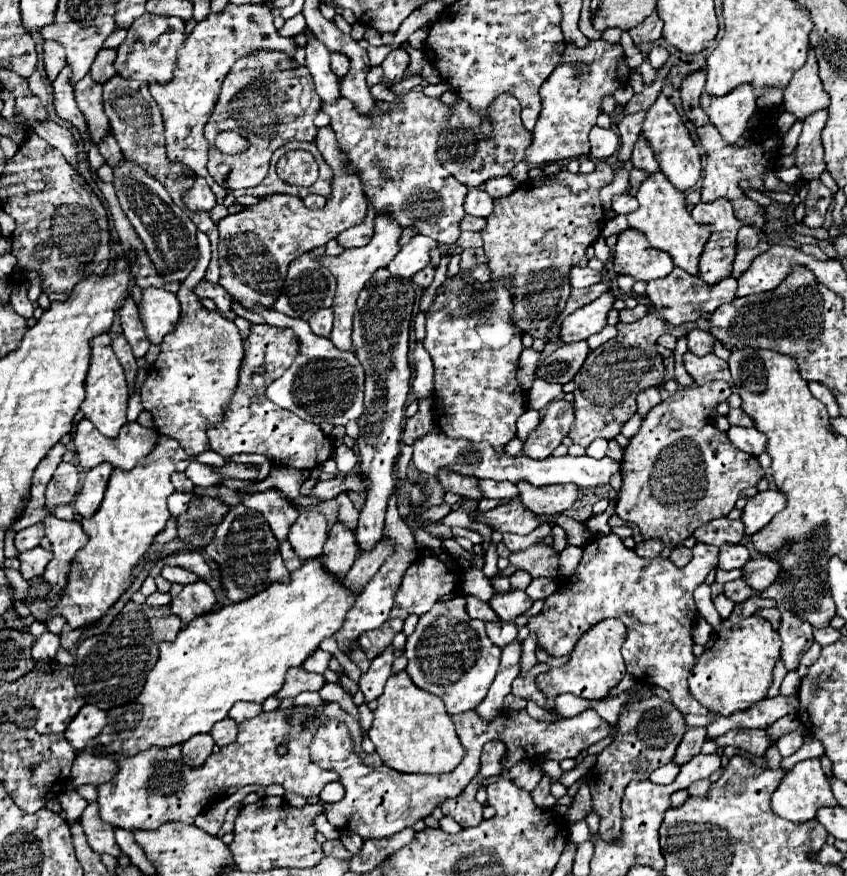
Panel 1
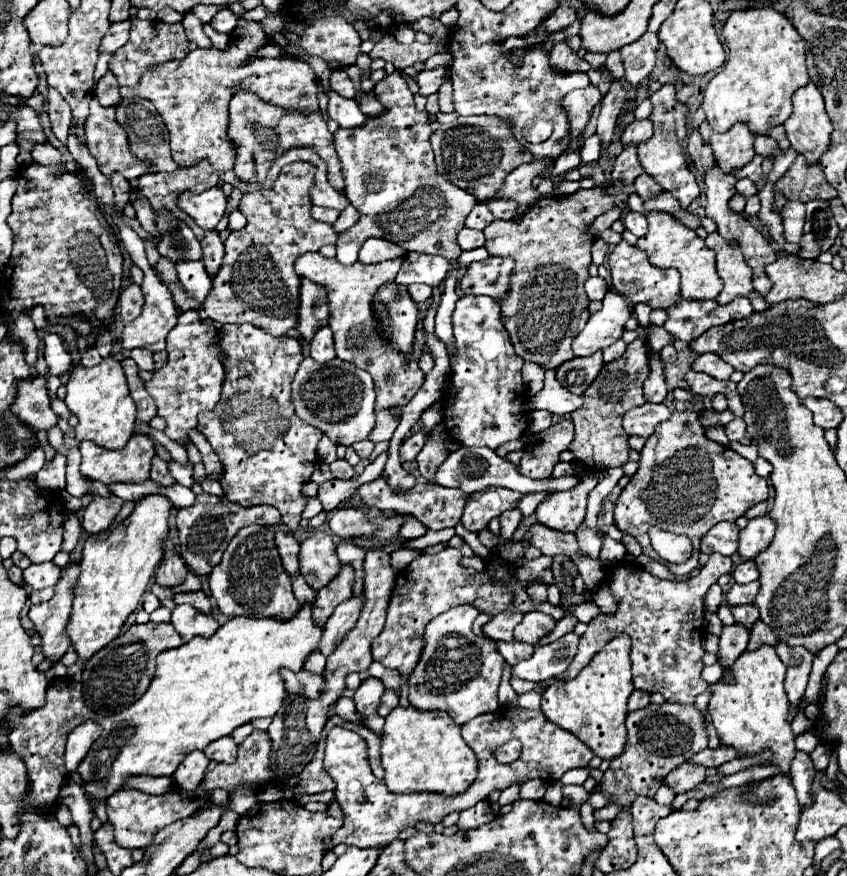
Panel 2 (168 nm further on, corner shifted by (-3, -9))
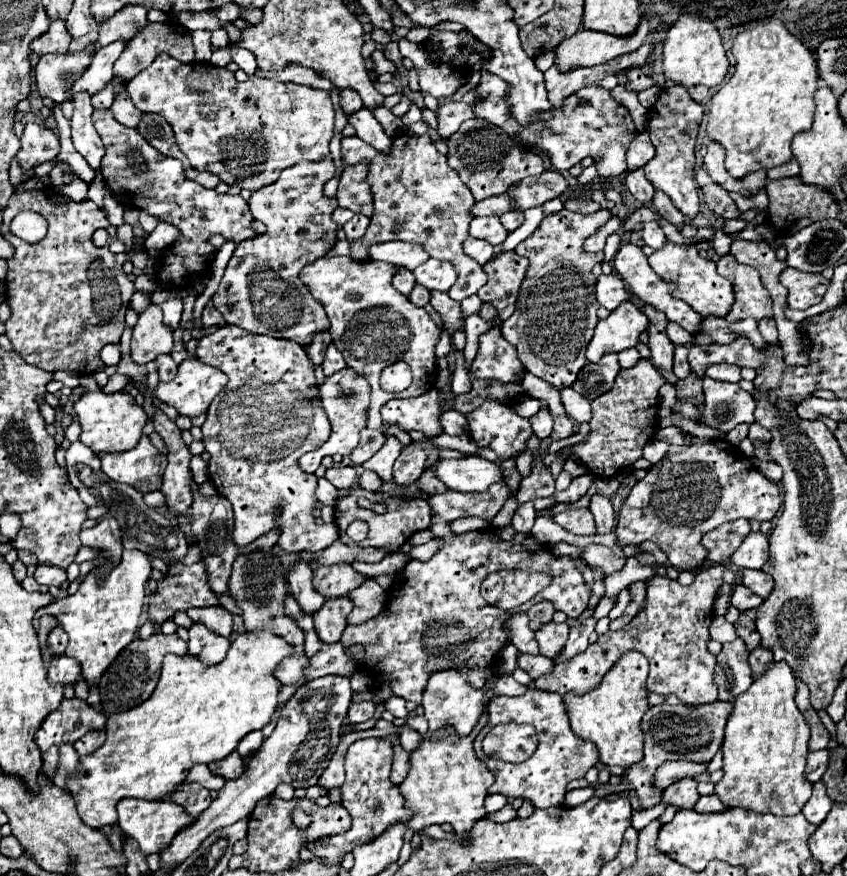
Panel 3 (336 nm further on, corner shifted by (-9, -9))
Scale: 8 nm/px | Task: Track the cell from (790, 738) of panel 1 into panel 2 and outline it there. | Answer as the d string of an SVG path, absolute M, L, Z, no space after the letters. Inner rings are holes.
M799 751L791 763L791 781L797 791L797 799L801 807L807 807L813 803L813 795L811 795L813 777L815 777L815 767L811 763L811 757Z

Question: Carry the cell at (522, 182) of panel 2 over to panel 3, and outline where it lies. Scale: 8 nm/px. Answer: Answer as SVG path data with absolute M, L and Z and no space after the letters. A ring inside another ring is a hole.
M509 191L501 193L501 195L495 195L491 199L483 199L479 201L475 207L473 207L473 215L503 215L507 213L509 209L513 209L513 203L511 203L511 197L509 197Z

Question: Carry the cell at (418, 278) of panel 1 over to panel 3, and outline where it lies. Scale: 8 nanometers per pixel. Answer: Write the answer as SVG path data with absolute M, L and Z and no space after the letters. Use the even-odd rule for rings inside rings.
M415 285L413 291L411 291L411 295L409 295L409 299L411 299L417 307L425 307L425 305L429 303L429 299L431 299L431 291L425 289L425 287L421 287L421 285Z

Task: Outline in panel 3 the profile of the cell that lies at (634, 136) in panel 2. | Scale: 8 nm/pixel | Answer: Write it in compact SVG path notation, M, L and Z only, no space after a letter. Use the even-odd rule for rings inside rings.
M647 131L637 133L627 149L627 165L629 169L643 167L649 159L653 159L653 155L655 155L655 147L649 141L649 133Z

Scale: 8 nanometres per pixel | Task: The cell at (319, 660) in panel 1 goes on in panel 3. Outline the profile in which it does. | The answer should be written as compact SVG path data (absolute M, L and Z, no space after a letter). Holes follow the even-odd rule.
M315 631L305 633L305 655L311 657L311 655L315 655L319 649L321 649L321 639L317 637L317 633L315 633Z

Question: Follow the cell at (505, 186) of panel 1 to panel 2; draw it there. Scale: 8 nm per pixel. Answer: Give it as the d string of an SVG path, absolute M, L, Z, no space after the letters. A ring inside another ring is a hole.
M491 199L487 207L495 215L495 219L503 219L503 221L511 221L513 215L517 213L517 203L511 199Z

